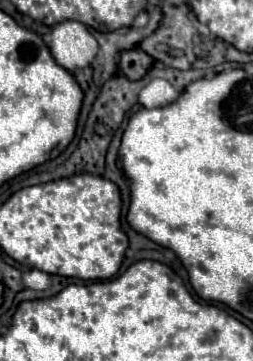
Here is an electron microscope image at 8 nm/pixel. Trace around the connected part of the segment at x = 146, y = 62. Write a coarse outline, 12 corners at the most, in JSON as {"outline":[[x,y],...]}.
{"outline":[[139,48],[123,50],[119,72],[129,80],[147,74],[153,60]]}

